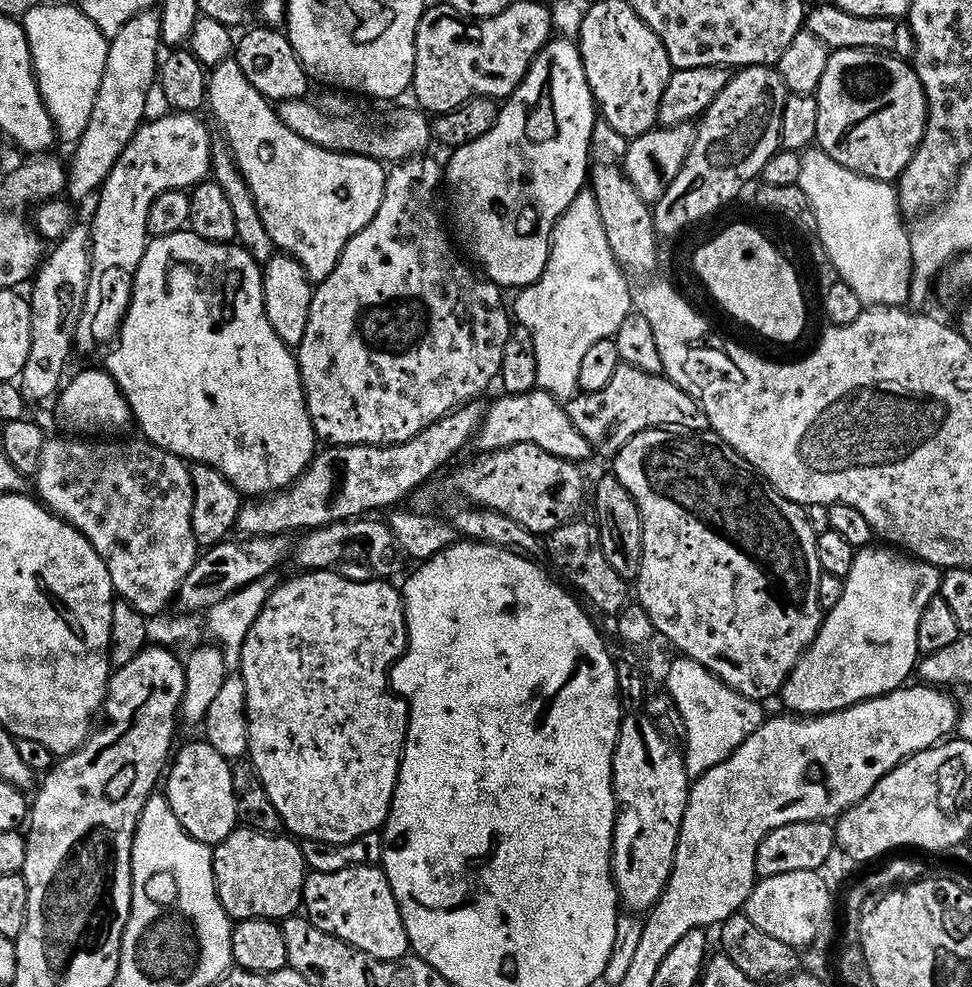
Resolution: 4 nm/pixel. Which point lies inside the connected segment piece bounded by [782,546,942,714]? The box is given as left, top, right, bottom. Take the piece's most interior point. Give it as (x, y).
(867, 645)

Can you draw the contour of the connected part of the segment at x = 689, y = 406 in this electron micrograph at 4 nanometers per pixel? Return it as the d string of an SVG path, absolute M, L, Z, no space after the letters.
M621 363L608 385L596 392L592 404L583 394L577 394L567 401L566 411L570 422L589 442L597 442L603 436L617 436L617 441L623 442L650 428L708 428L708 418L697 397L678 387L667 375L644 372L628 363Z

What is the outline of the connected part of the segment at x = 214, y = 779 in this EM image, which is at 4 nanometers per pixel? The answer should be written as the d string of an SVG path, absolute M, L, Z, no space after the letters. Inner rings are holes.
M188 756L184 768L180 768L180 776L166 780L166 795L174 818L178 818L186 834L198 842L209 846L221 844L238 827L232 764L227 760L212 760L212 756L200 760L200 756ZM188 764L192 764L192 772L196 772L192 780L188 780ZM176 792L180 792L180 796L176 796Z

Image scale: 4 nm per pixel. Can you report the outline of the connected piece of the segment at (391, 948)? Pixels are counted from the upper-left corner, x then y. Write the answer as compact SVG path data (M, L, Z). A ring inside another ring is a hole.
M353 866L337 872L312 872L304 881L302 908L306 913L306 919L315 928L346 941L357 952L365 952L379 960L394 961L402 960L409 955L410 945L402 922L402 914L398 910L394 890L390 890L390 882L384 877L383 867Z

